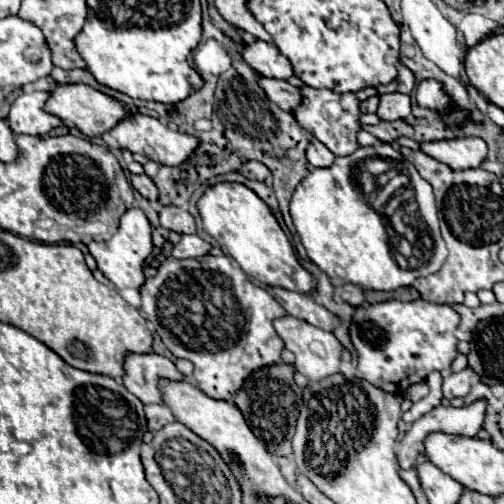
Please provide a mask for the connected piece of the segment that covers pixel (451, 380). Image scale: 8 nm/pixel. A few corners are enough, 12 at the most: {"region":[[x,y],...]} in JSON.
{"region":[[473,369],[447,373],[443,397],[465,397],[473,383]]}

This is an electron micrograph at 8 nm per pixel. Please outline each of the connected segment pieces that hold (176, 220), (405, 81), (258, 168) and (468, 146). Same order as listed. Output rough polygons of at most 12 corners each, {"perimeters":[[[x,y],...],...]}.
{"perimeters":[[[167,205],[159,213],[165,229],[195,233],[189,211]],[[399,65],[397,91],[411,93],[415,77],[405,65]],[[247,161],[241,171],[247,179],[265,181],[271,175],[263,163]],[[479,137],[421,143],[451,169],[479,167],[487,145]]]}

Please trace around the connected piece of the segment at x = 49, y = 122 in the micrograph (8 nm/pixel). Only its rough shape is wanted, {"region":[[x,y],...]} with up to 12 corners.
{"region":[[47,91],[21,93],[7,123],[15,135],[47,135],[61,119],[43,111]]}

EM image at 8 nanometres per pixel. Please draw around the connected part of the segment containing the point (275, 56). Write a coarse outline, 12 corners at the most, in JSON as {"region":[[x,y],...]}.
{"region":[[261,39],[247,43],[243,59],[263,77],[289,79],[291,63]]}

